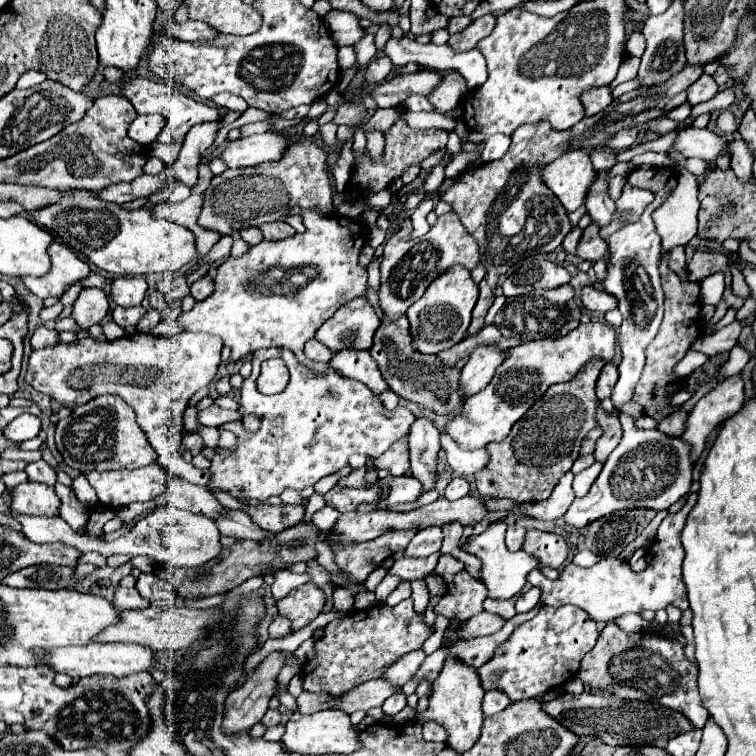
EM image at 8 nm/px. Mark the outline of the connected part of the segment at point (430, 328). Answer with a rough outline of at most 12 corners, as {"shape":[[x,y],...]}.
{"shape":[[466,268],[438,276],[406,312],[416,350],[464,340],[478,286]]}

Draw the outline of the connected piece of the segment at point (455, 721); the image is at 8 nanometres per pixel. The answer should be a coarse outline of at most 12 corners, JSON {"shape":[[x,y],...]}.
{"shape":[[444,660],[426,712],[456,752],[474,746],[482,728],[478,670]]}

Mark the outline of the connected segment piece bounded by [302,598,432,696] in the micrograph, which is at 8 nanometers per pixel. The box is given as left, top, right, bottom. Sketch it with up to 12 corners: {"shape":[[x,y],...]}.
{"shape":[[412,598],[326,626],[304,690],[344,696],[420,650]]}

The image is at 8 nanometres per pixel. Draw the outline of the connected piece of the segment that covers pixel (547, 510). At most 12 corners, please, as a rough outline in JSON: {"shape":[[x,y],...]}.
{"shape":[[566,472],[551,497],[518,503],[526,516],[551,521],[574,500],[572,472]]}

